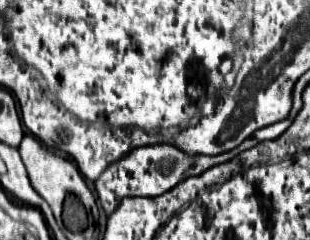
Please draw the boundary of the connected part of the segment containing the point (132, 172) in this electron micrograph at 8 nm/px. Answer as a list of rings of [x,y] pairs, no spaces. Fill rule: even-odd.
[[[289,115],[287,119],[283,119],[283,121],[279,121],[271,127],[263,127],[263,129],[255,131],[255,135],[251,135],[251,139],[245,139],[241,145],[237,145],[233,151],[227,151],[227,153],[221,153],[221,155],[187,155],[185,151],[179,151],[179,147],[175,147],[173,143],[137,147],[135,151],[131,151],[131,155],[125,155],[123,159],[111,163],[111,167],[107,167],[107,171],[103,171],[103,175],[95,181],[99,201],[105,209],[105,213],[109,215],[119,205],[119,201],[123,197],[155,197],[155,195],[161,195],[161,193],[173,189],[179,181],[183,181],[191,175],[201,175],[209,167],[213,167],[217,163],[225,163],[225,161],[233,159],[235,155],[239,155],[241,151],[255,147],[261,141],[279,137],[291,125],[291,121],[293,121],[293,117]]]

